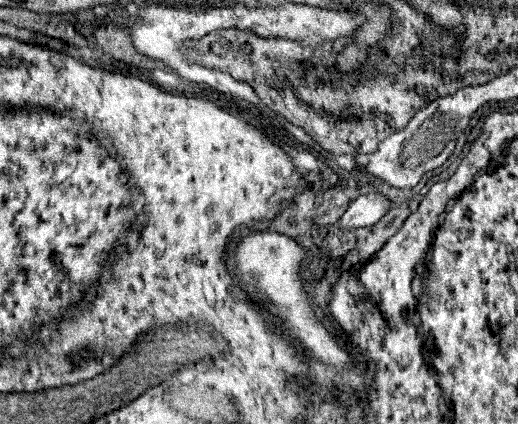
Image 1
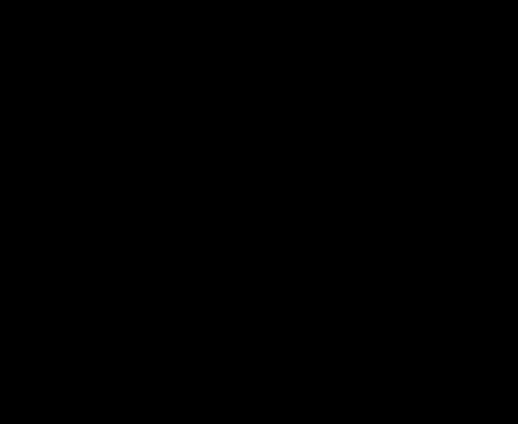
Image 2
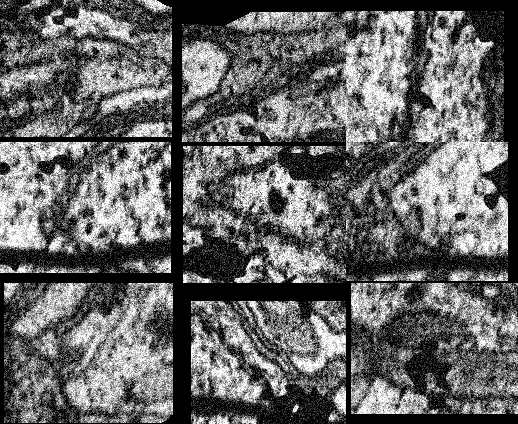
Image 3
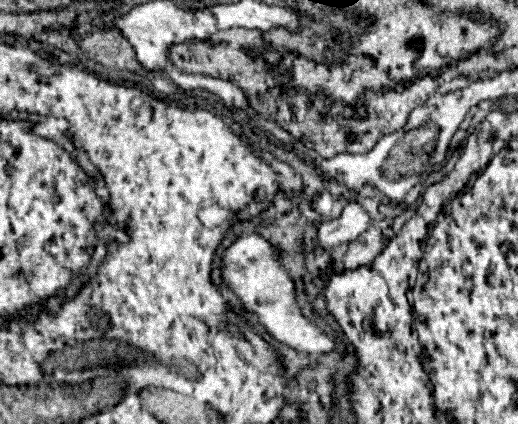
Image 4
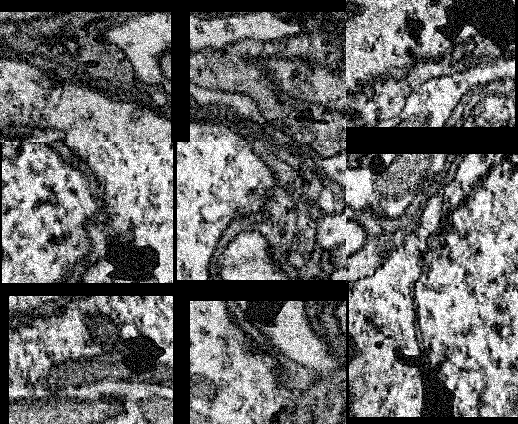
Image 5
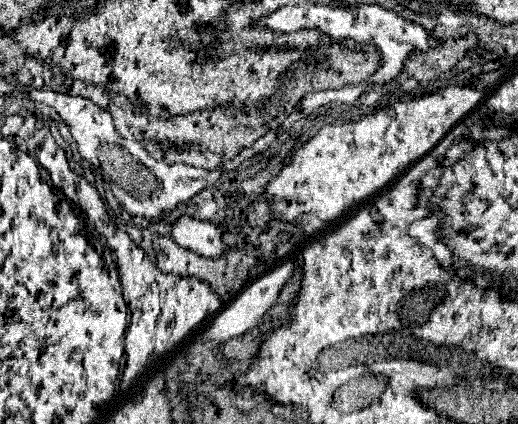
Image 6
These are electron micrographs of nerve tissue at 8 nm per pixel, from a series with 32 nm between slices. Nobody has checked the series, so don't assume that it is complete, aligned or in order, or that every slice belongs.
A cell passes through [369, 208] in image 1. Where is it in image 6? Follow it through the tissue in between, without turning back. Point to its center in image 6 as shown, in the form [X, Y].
[202, 236]

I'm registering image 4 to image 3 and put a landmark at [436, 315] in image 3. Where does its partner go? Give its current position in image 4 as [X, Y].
[80, 344]

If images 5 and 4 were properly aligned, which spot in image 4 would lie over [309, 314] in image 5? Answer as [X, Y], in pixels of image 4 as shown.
[292, 297]

